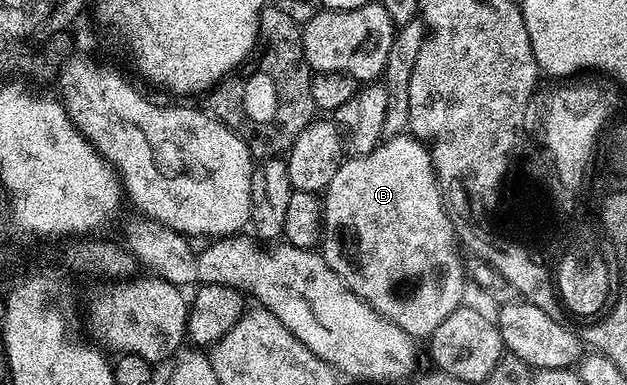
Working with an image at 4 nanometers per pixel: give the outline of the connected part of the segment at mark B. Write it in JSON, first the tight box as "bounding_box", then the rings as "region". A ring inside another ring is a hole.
{"bounding_box":[322,134,466,337],"region":[[[411,134],[395,135],[393,139],[384,139],[380,146],[375,147],[370,153],[348,157],[343,160],[334,173],[334,181],[330,181],[328,188],[322,192],[322,206],[324,209],[324,226],[322,228],[322,254],[330,269],[344,279],[344,283],[360,299],[364,299],[382,317],[389,319],[398,329],[402,329],[406,334],[413,337],[431,337],[434,329],[450,317],[457,307],[461,306],[464,295],[464,279],[466,283],[466,267],[460,264],[461,248],[455,230],[452,228],[452,216],[446,210],[446,199],[437,183],[436,169],[432,166],[432,157],[428,153],[428,148],[419,139]]]}

